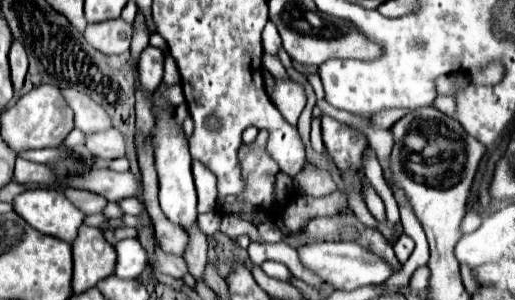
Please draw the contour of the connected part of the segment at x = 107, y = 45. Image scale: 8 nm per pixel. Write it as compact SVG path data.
M121 17L113 21L91 23L85 29L85 39L105 55L119 55L129 51L133 39L133 23L123 21Z

